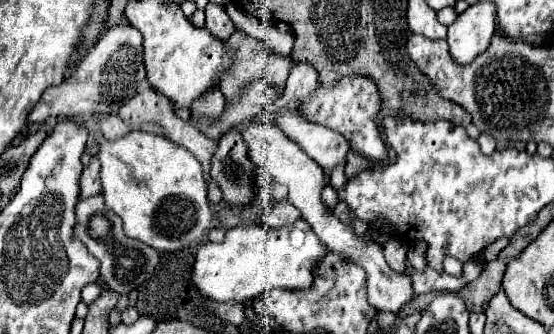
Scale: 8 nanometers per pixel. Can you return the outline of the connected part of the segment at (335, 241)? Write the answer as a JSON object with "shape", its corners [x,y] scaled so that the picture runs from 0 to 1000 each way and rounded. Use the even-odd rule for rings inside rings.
{"shape":[[[464,368],[464,374],[457,374],[457,380],[439,392],[439,416],[442,416],[446,440],[449,440],[449,470],[468,500],[482,506],[496,530],[500,548],[518,560],[518,602],[529,608],[543,632],[543,650],[565,680],[569,704],[576,704],[576,716],[590,740],[590,751],[612,757],[630,787],[641,787],[641,793],[655,799],[655,811],[662,823],[662,901],[681,931],[717,937],[745,889],[745,865],[742,865],[738,829],[706,811],[702,793],[695,787],[691,740],[684,740],[677,722],[662,722],[655,704],[644,704],[594,620],[587,620],[587,608],[579,602],[579,572],[587,560],[583,506],[565,476],[558,476],[540,446],[536,428],[525,428],[525,416],[518,416],[518,404],[511,404],[511,392],[504,392],[500,374]]]}

